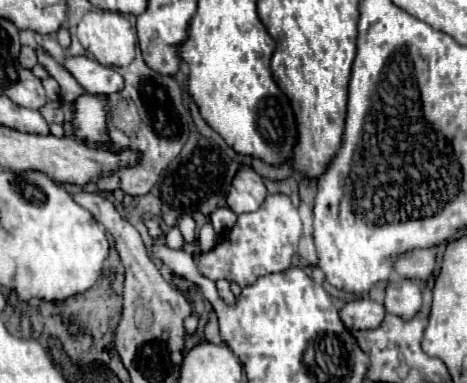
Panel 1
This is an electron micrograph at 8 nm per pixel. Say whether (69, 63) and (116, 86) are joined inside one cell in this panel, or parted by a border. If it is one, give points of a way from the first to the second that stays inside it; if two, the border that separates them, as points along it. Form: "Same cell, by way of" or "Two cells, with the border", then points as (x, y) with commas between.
Same cell, by way of (92, 79), (110, 89)

